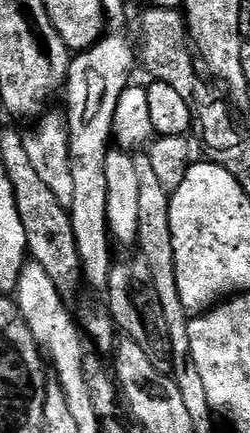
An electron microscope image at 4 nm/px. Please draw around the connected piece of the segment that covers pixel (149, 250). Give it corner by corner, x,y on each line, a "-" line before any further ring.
143,152
139,153
134,155
141,191
138,197
137,236
139,241
137,249
145,260
145,264
149,264
149,272
153,272
153,284
157,288
157,296
161,300
163,309
162,325
167,326
167,338
171,341
170,357
173,358
179,354
179,358
187,358
187,355
191,353
189,332
187,331
189,315
185,312
185,308
181,304
181,296
177,292
177,272
173,260
173,232
169,232
171,196
165,185
161,184
160,178
153,172
148,155

